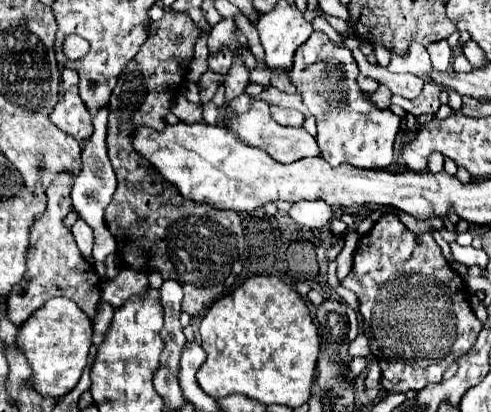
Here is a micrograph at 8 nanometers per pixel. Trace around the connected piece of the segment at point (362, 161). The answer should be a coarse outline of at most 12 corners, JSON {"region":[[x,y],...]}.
{"region":[[313,33],[289,73],[321,157],[385,169],[401,119],[357,87],[347,47]]}

